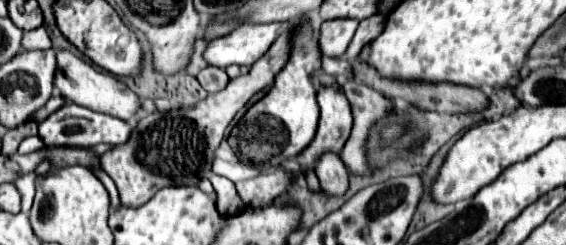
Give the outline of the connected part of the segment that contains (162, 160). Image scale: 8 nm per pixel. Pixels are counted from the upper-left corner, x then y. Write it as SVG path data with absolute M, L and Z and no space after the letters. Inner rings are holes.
M284 32L270 50L250 68L248 74L238 76L228 82L228 86L216 94L208 94L204 100L196 102L192 108L176 108L168 112L152 112L142 118L142 122L132 130L124 144L100 156L102 168L116 182L120 192L120 202L132 208L146 204L164 186L192 186L204 178L204 152L206 152L206 174L212 170L214 152L224 140L228 124L234 120L236 112L246 106L246 102L266 86L272 86L276 72L288 58L288 32Z

